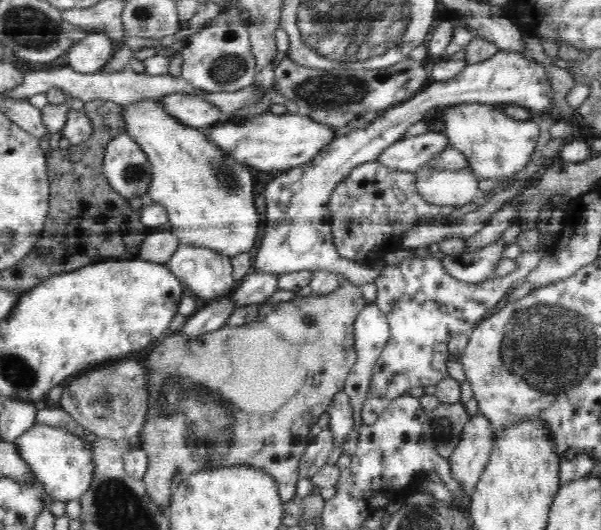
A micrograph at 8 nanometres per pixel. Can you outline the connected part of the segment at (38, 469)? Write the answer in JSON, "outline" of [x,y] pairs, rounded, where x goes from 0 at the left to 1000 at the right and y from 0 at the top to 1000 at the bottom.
{"outline":[[[60,800],[47,808],[27,834],[33,864],[43,872],[55,902],[65,909],[82,947],[120,947],[150,921],[160,875],[153,870],[150,836],[100,806]]]}

